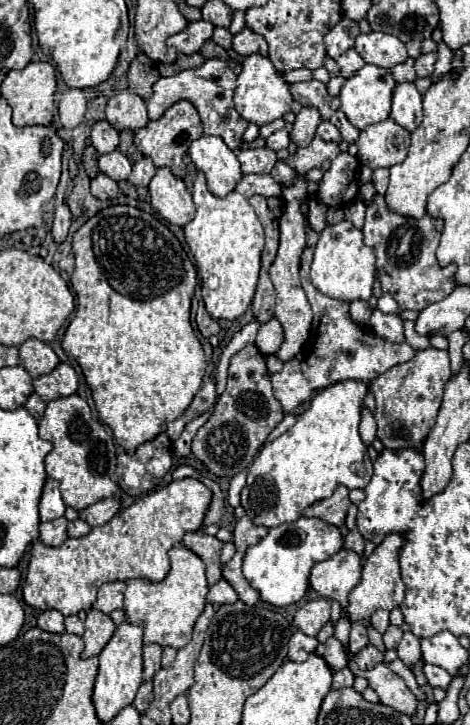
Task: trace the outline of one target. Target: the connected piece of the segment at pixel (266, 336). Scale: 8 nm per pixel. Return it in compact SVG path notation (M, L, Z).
M271 318L269 322L261 324L257 338L255 338L255 344L257 344L257 348L261 350L263 356L275 354L279 350L281 342L283 342L283 328L281 328L277 318Z

